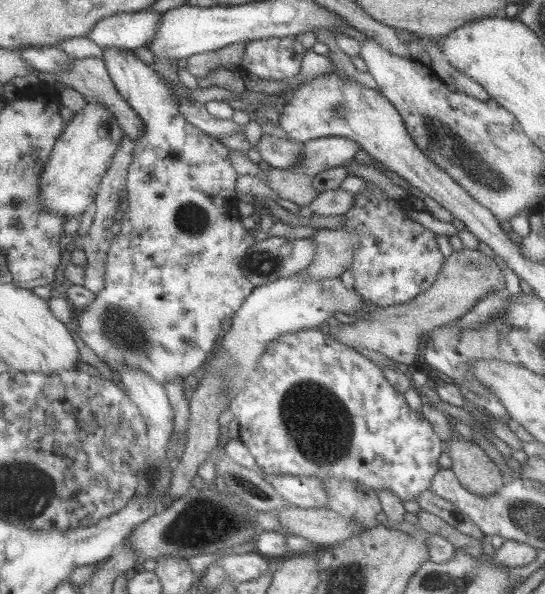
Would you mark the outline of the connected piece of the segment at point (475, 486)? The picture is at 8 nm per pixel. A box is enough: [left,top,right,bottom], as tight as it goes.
[445,432,506,497]

